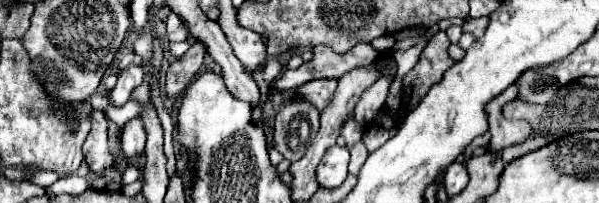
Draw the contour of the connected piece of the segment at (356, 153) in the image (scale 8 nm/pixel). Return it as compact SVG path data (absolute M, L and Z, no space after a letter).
M358 141L350 147L350 173L352 175L358 175L362 161L366 161L366 155L368 155L368 151L366 151L366 145L362 141Z

